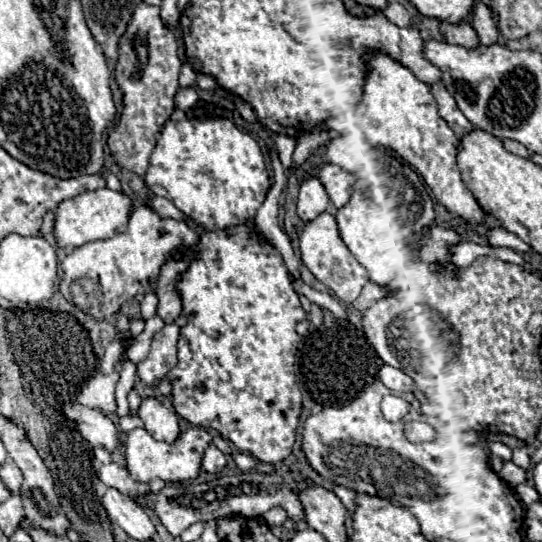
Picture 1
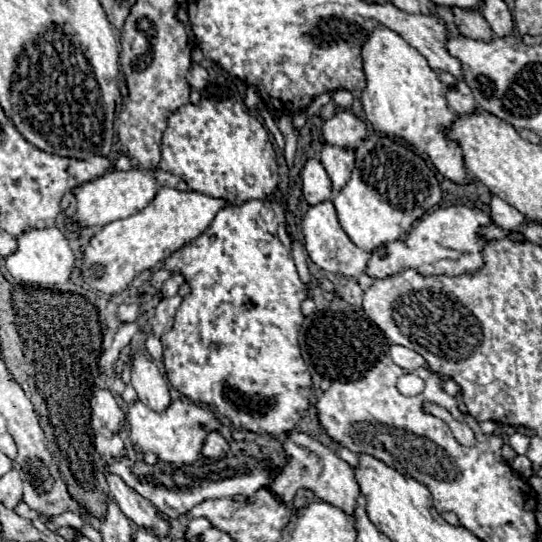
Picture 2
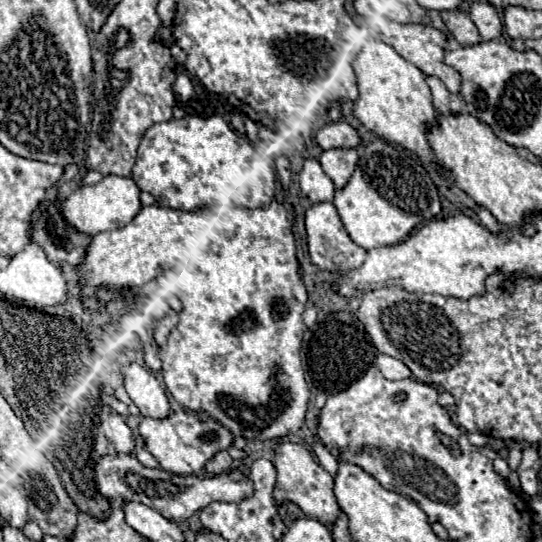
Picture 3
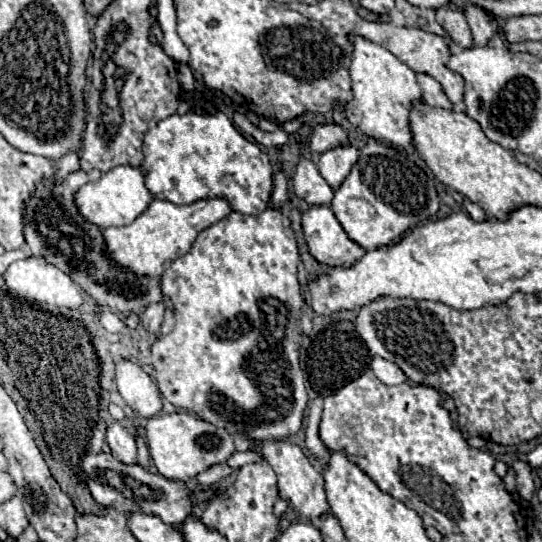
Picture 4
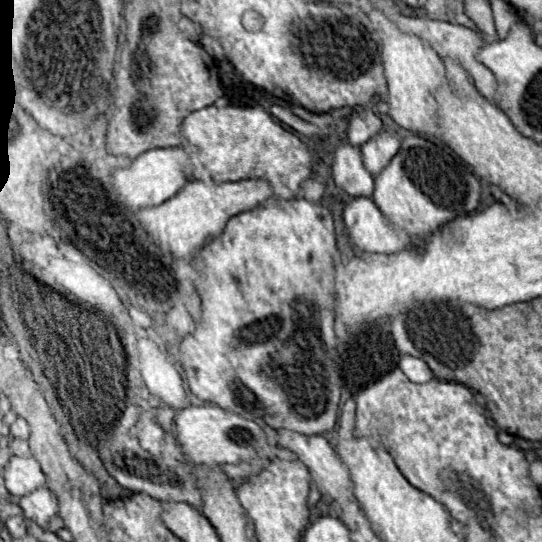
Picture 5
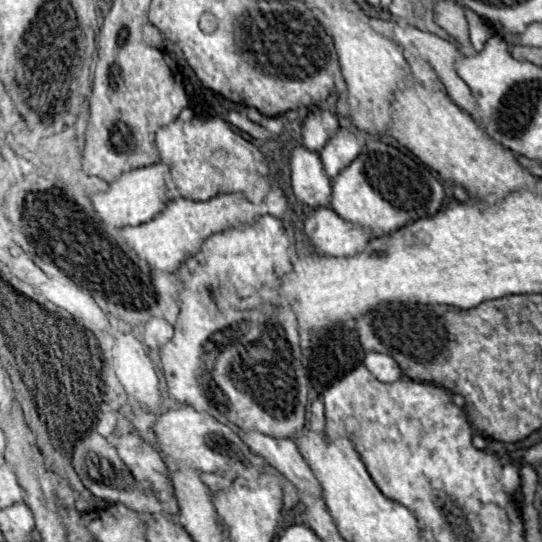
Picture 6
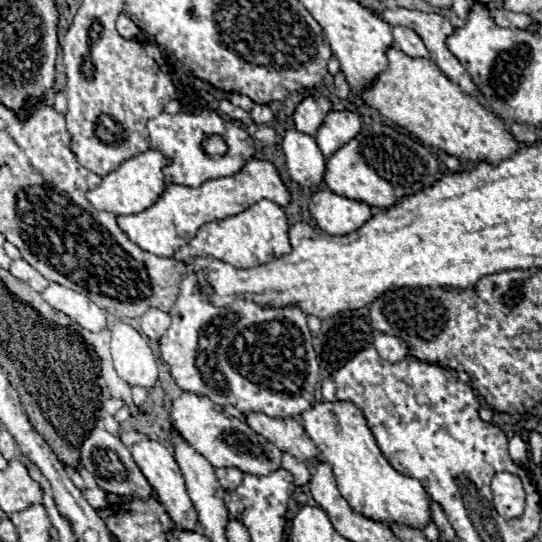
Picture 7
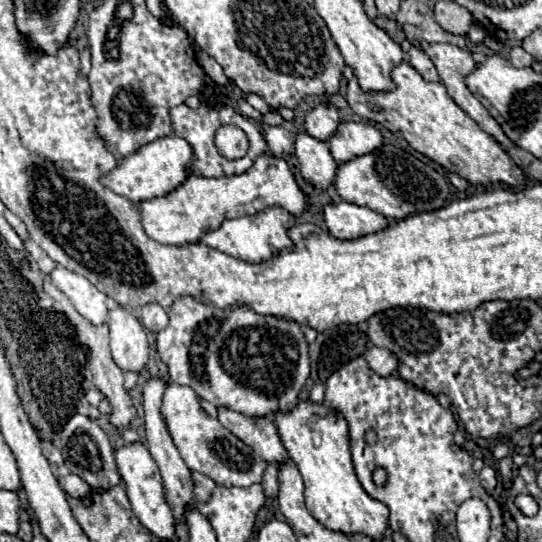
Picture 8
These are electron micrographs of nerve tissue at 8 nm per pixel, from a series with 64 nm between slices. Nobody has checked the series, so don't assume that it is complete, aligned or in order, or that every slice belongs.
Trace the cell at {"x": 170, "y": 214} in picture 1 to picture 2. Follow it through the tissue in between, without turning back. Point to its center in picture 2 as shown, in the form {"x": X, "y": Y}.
{"x": 156, "y": 55}

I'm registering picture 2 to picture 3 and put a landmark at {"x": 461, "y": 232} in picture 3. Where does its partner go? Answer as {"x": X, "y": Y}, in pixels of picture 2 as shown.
{"x": 465, "y": 212}

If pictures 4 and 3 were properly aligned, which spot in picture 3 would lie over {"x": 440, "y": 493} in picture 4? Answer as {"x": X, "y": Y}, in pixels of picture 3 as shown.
{"x": 443, "y": 489}

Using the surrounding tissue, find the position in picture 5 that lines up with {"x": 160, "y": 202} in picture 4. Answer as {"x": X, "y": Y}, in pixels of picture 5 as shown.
{"x": 191, "y": 184}

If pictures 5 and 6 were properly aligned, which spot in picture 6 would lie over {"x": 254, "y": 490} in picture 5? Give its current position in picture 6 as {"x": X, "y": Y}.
{"x": 229, "y": 497}

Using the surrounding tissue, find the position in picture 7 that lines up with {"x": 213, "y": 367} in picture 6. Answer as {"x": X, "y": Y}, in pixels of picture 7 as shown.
{"x": 216, "y": 352}

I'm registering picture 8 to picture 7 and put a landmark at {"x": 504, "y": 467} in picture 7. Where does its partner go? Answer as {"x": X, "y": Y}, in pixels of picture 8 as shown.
{"x": 474, "y": 494}

